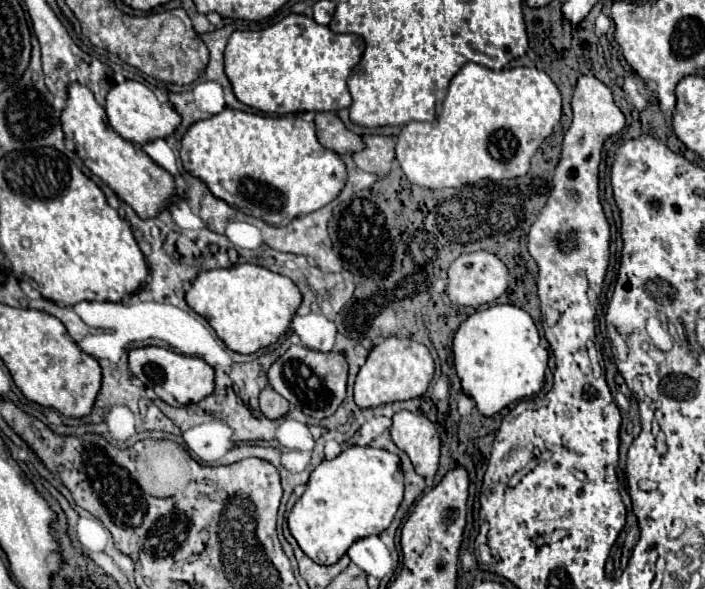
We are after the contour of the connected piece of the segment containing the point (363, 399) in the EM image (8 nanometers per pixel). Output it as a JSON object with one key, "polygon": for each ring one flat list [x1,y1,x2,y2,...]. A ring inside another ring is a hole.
{"polygon":[[385,338,381,344,377,344,369,356,367,362,361,366,357,380,355,380,355,402,359,408,373,408,383,406,397,400,411,400,425,394,431,378,435,372,435,362,431,352,411,340,411,338]]}

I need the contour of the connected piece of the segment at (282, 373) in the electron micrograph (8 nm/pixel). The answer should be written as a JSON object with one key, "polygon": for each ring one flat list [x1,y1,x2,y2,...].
{"polygon":[[291,346,273,362,273,366,267,370,267,378,271,388,289,400,291,406,321,420,331,416,345,398,347,360,339,352,317,352,305,346]]}

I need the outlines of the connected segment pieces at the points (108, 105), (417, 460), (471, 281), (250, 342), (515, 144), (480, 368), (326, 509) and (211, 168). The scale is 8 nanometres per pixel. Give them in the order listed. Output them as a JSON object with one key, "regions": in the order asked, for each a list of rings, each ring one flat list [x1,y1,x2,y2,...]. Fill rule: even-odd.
{"regions":[[[125,80,109,90,105,98,105,112,111,128,125,140,137,144,145,144,157,138,167,138,181,124,181,116,173,110,169,102,159,102,157,96,145,84,135,80]],[[399,410,391,426,393,442,407,452,415,472,423,478,433,478,439,466,439,432,433,422,421,412]],[[471,252,459,256,449,266,449,300,457,306,481,306,497,300,507,290,507,266,491,252]],[[235,264,231,268,201,270,185,292,187,304,203,316,227,348,239,354,253,354,273,342,289,328,301,304,299,288,281,274,257,264]],[[467,62,457,74,455,78,451,80,451,86,449,86,449,92,447,92,447,98,445,98,445,104,443,104,443,112,431,122,409,122,403,132,397,136,397,146,395,146,395,154,397,154,397,162,401,166,401,170,405,172,407,180,411,184,417,184,417,186,423,186,423,188,429,188,429,190,441,190,441,188,457,188,457,186,463,186,463,184,475,184,479,180,503,180,503,178,517,178,517,176,525,176,527,170,529,170,529,160,531,156,537,152,537,148,541,146,541,142,553,132,555,124,561,120,561,92,557,90,557,86,553,84,553,80,545,74,545,72,539,72,537,68,507,68,507,70,489,70,481,64,475,64,475,62]],[[493,304,469,316,455,334,453,354,461,388,475,400,481,416,493,416,511,402,537,394,545,384,547,350,539,344,531,316,511,304]],[[349,446,311,472,307,490,287,518,289,532,313,562,335,564,355,540,381,534,391,524,401,500,403,472,399,456,373,446]],[[225,108,217,116,191,124,179,152,183,168,207,184,213,196,271,226,285,226,301,214,327,206,347,182,339,154,323,148,315,136,315,124,297,114,259,116]]]}

